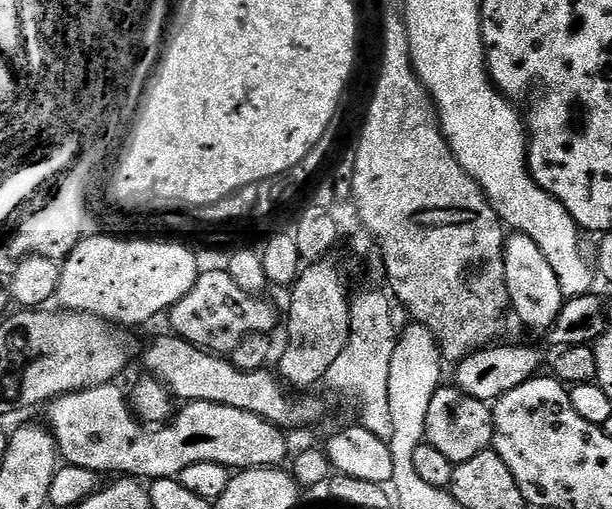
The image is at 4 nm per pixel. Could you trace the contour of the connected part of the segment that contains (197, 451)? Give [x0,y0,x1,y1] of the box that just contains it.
[47,384,287,480]

